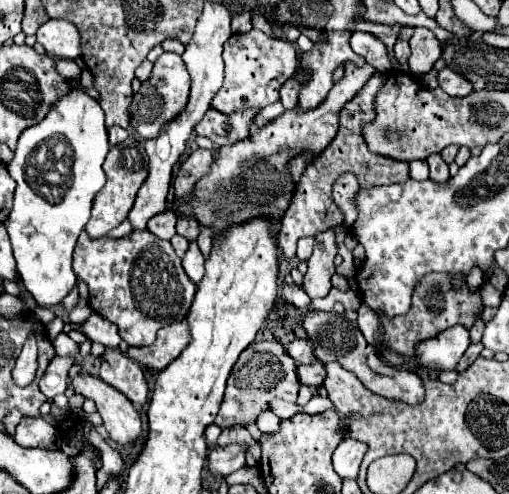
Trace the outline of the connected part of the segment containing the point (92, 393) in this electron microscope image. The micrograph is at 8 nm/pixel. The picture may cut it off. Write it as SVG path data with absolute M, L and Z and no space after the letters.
M75 376L73 380L75 392L81 392L85 398L95 400L97 412L103 418L103 426L109 434L109 438L121 446L131 448L143 432L141 416L135 410L135 406L125 398L119 390L105 384L97 376Z

